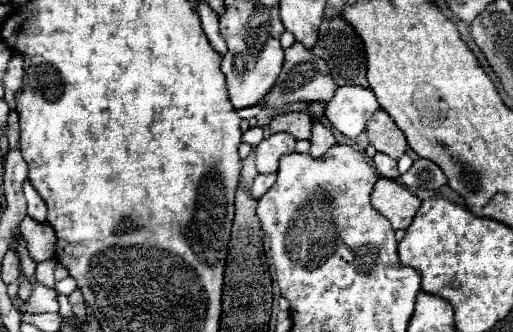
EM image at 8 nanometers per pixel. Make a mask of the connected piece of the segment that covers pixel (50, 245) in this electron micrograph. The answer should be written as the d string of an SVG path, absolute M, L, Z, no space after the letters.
M25 217L21 223L21 235L27 241L27 249L33 261L47 261L55 255L55 229L49 223L37 223Z

